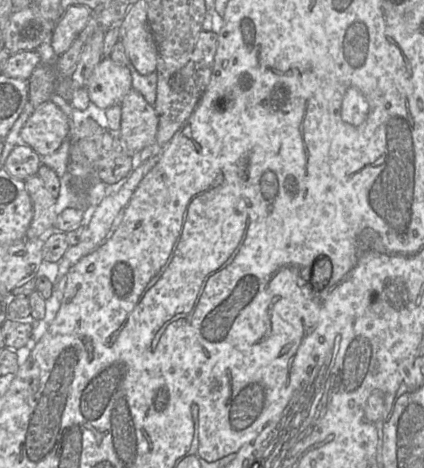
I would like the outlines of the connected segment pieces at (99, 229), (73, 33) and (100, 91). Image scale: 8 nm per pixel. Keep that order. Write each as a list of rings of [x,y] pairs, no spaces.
[[[155,154],[148,160],[142,162],[132,173],[122,188],[115,194],[106,195],[102,201],[95,207],[93,216],[88,224],[83,227],[81,240],[77,245],[69,246],[62,259],[58,262],[58,277],[66,277],[70,268],[73,267],[85,256],[93,253],[96,249],[101,247],[114,233],[119,226],[127,205],[131,197],[133,196],[136,188],[145,176],[152,170],[152,168],[158,163],[161,158],[161,154]]]
[[[84,5],[70,6],[55,25],[51,45],[57,56],[66,52],[86,27],[92,9]]]
[[[104,57],[94,68],[86,88],[90,102],[106,110],[120,104],[132,89],[131,73],[125,65]]]

